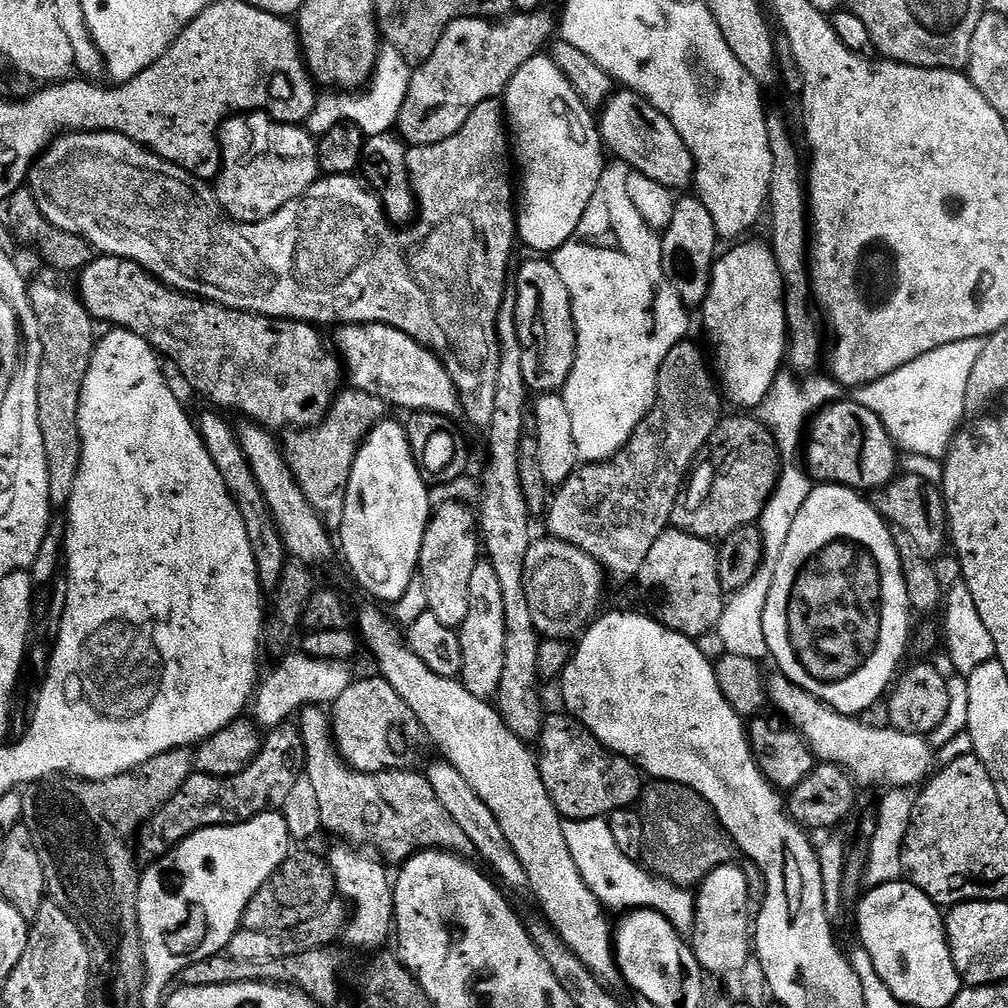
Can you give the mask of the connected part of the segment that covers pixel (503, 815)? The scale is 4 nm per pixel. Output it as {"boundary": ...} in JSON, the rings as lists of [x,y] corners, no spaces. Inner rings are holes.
{"boundary":[[[368,602],[358,612],[358,632],[363,643],[365,640],[376,655],[379,675],[402,694],[416,717],[424,723],[424,731],[435,747],[437,744],[444,751],[441,752],[443,759],[460,771],[495,813],[512,849],[523,863],[530,888],[537,892],[549,916],[560,926],[561,938],[588,959],[589,971],[611,982],[618,975],[614,924],[608,921],[609,913],[580,873],[564,833],[565,817],[552,801],[533,749],[531,752],[528,749],[531,747],[508,729],[488,700],[466,690],[459,679],[436,674],[409,647],[401,625],[390,616],[388,620],[380,608],[383,607]]]}

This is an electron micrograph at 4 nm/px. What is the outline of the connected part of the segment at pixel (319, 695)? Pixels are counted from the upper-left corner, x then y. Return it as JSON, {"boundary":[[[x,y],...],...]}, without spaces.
{"boundary":[[[297,650],[293,656],[286,657],[268,677],[265,675],[259,681],[254,693],[255,723],[261,729],[271,730],[280,724],[289,723],[301,708],[335,705],[354,679],[354,673],[348,664],[351,663],[340,658],[312,656],[309,652]]]}

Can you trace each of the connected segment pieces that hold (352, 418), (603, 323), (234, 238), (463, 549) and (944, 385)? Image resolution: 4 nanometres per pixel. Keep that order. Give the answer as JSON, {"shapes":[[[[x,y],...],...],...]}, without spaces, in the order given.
{"shapes":[[[[349,387],[337,395],[322,423],[307,430],[288,430],[283,433],[282,447],[290,470],[325,524],[338,526],[342,522],[344,499],[356,455],[374,426],[389,415],[388,411],[389,405],[382,398]]],[[[612,163],[598,178],[598,190],[594,190],[594,198],[590,198],[578,230],[551,257],[558,274],[562,274],[562,282],[566,282],[566,290],[570,290],[576,323],[576,361],[562,395],[574,425],[576,449],[584,462],[609,460],[626,446],[642,418],[656,405],[658,374],[662,362],[666,362],[666,354],[689,335],[689,309],[664,273],[661,237],[638,214],[634,202],[630,202],[628,165]]],[[[499,99],[487,100],[482,102],[482,106],[478,106],[478,110],[474,110],[474,114],[470,114],[470,118],[466,118],[466,126],[462,126],[462,130],[458,130],[458,134],[450,134],[450,138],[446,138],[446,142],[434,142],[433,144],[422,144],[412,146],[408,149],[408,172],[412,176],[412,189],[416,192],[416,199],[422,211],[419,213],[418,219],[411,226],[401,230],[397,225],[393,224],[388,219],[384,212],[383,205],[380,204],[379,197],[368,187],[367,183],[359,175],[351,174],[344,176],[325,175],[323,178],[317,179],[316,183],[311,186],[298,198],[294,198],[294,202],[286,202],[286,206],[282,206],[282,210],[278,210],[270,218],[266,218],[257,224],[239,224],[234,219],[229,218],[223,206],[216,201],[215,187],[209,181],[200,180],[194,174],[190,174],[186,170],[182,170],[178,165],[172,164],[169,160],[163,160],[162,157],[154,152],[148,151],[141,144],[134,143],[130,138],[126,138],[120,132],[65,132],[56,137],[43,152],[36,158],[36,163],[33,164],[31,172],[28,174],[26,181],[27,187],[31,188],[36,201],[38,202],[42,214],[54,226],[58,226],[67,232],[73,232],[86,238],[95,246],[97,253],[105,256],[117,256],[118,258],[126,258],[133,260],[138,266],[142,266],[152,276],[157,276],[163,284],[169,284],[172,288],[177,288],[180,292],[186,292],[190,296],[199,296],[205,300],[213,300],[216,304],[224,304],[228,308],[237,308],[240,312],[256,312],[259,316],[272,316],[276,320],[302,320],[305,324],[315,324],[317,326],[325,326],[324,324],[336,324],[335,326],[343,326],[345,324],[389,324],[398,330],[402,330],[406,334],[410,334],[410,338],[414,338],[420,344],[432,349],[444,365],[448,367],[448,372],[452,376],[452,380],[456,383],[456,388],[460,391],[460,401],[462,403],[463,415],[468,415],[476,424],[484,424],[483,426],[491,425],[494,418],[494,398],[498,395],[498,368],[500,366],[500,335],[498,334],[498,318],[500,317],[500,308],[504,305],[506,293],[504,287],[509,287],[510,272],[508,276],[508,263],[512,260],[512,247],[517,247],[518,233],[516,230],[516,217],[518,215],[518,192],[514,187],[514,152],[510,147],[510,129],[506,119],[504,105]]],[[[452,502],[456,504],[444,504],[433,511],[428,529],[424,535],[424,545],[420,555],[419,575],[422,583],[426,586],[428,595],[428,607],[440,622],[454,629],[459,629],[466,622],[466,614],[470,614],[470,586],[474,578],[476,565],[482,560],[482,536],[478,531],[478,516],[467,508],[467,503]]],[[[963,340],[950,342],[950,346],[938,346],[938,350],[930,350],[930,354],[922,354],[922,358],[914,358],[914,362],[906,362],[906,366],[894,370],[894,374],[888,374],[872,384],[865,384],[864,387],[855,389],[854,399],[862,406],[874,410],[878,418],[882,418],[893,441],[905,453],[913,452],[943,461],[948,455],[953,440],[956,439],[957,432],[962,427],[960,419],[963,418],[964,411],[969,411],[966,388],[970,386],[970,374],[973,373],[983,349],[984,340]]]]}

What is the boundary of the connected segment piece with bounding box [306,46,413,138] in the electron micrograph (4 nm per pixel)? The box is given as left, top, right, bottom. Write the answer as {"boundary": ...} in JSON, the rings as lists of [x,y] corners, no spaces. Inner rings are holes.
{"boundary":[[[391,46],[385,47],[380,53],[380,59],[376,61],[376,71],[370,83],[363,90],[328,90],[325,91],[328,92],[325,96],[324,93],[317,95],[314,110],[306,121],[308,131],[313,137],[321,138],[344,121],[356,123],[364,131],[365,137],[393,131],[397,127],[400,111],[408,97],[412,73],[409,61],[405,60],[400,51]]]}

